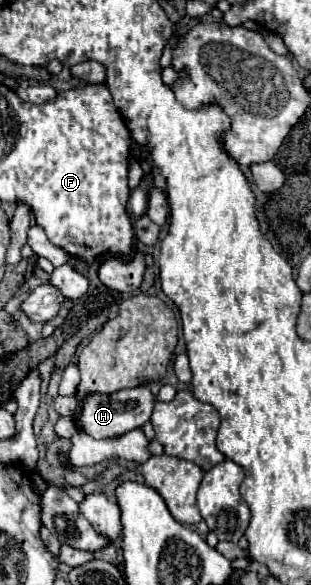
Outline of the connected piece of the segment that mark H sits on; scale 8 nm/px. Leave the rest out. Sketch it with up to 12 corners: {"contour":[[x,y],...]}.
{"contour":[[148,386],[90,394],[80,426],[98,440],[122,436],[150,420]]}

